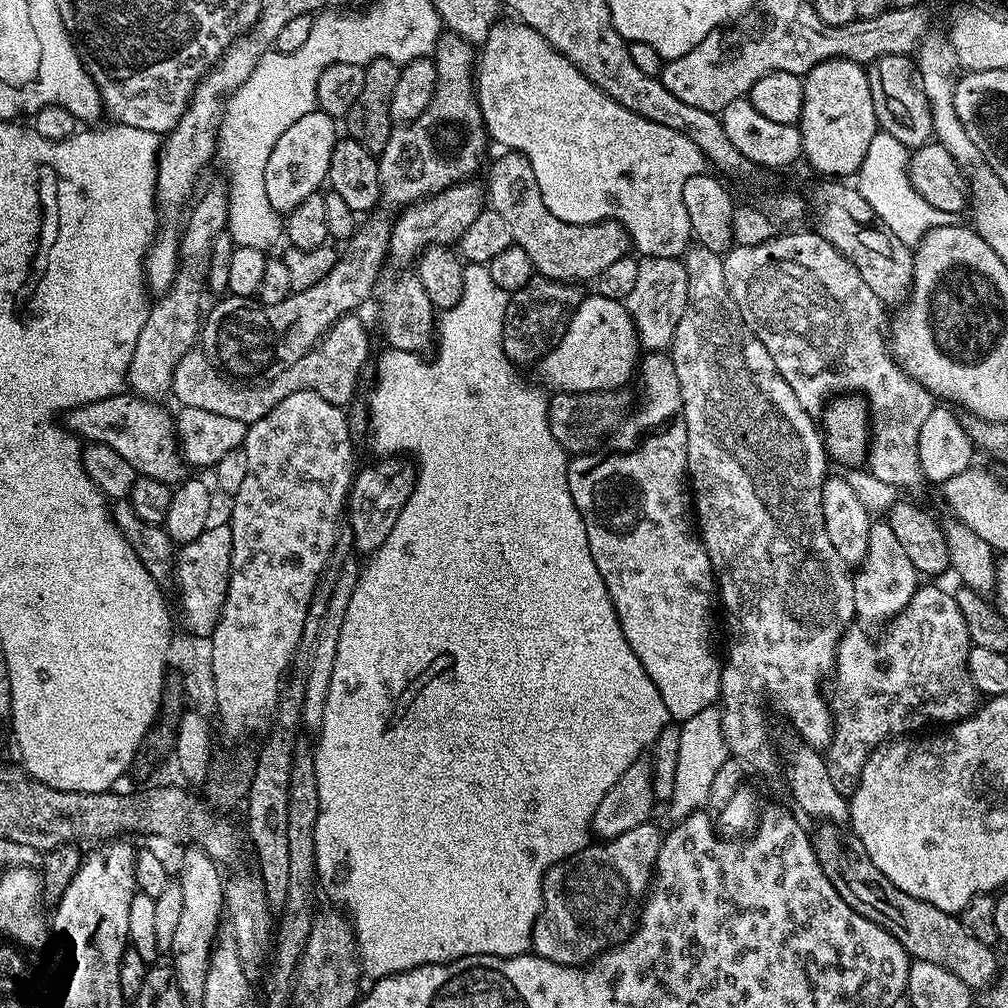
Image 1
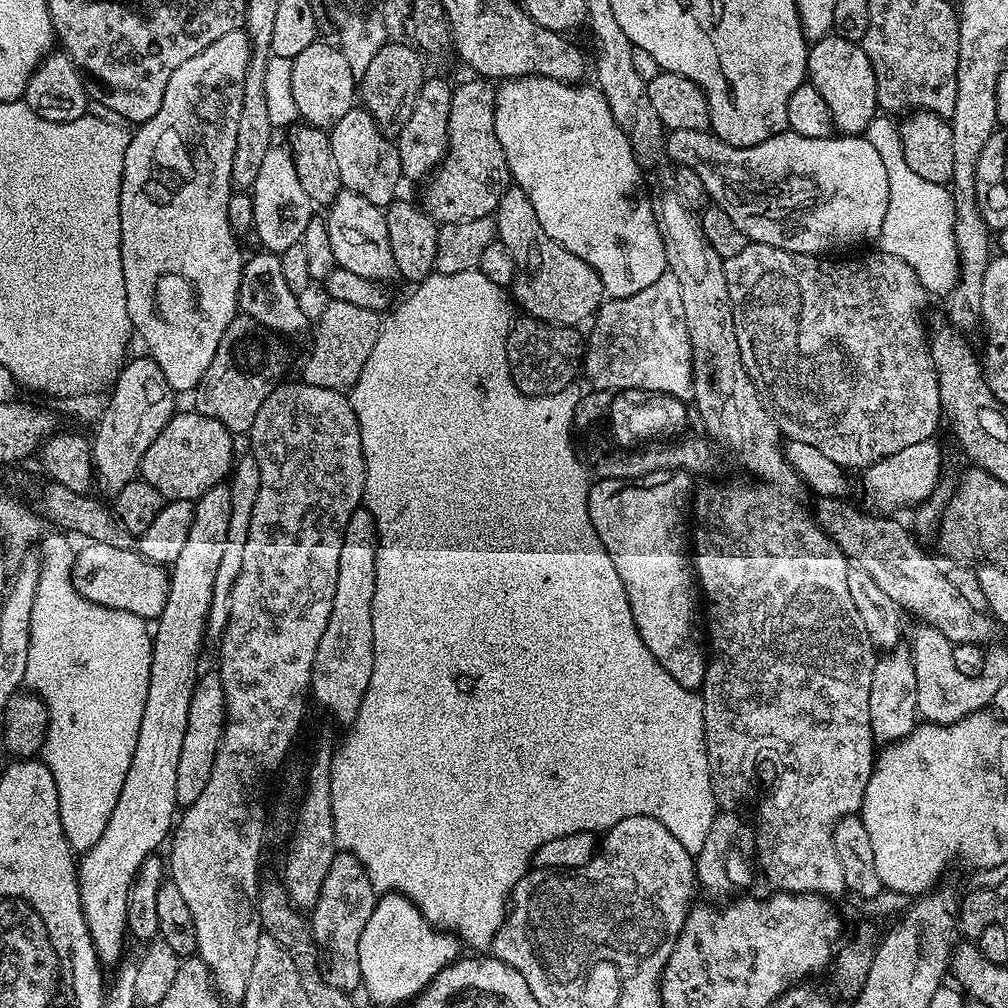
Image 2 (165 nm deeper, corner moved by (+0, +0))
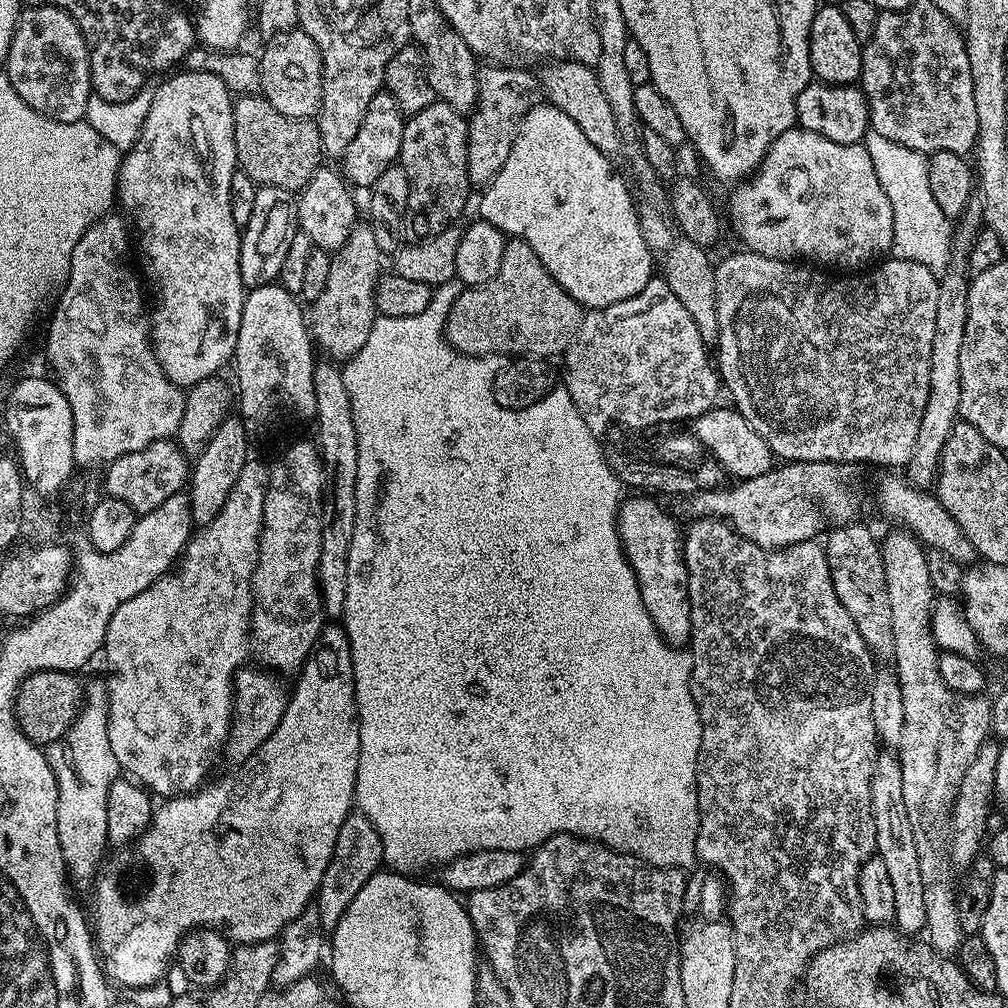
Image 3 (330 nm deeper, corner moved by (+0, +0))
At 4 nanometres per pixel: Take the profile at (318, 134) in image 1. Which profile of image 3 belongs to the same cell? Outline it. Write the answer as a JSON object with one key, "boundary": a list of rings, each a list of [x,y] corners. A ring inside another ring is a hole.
{"boundary":[[[269,184],[257,187],[254,214],[250,214],[250,222],[246,222],[240,237],[240,273],[245,289],[279,281],[286,250],[290,250],[295,210],[293,193],[285,188]]]}

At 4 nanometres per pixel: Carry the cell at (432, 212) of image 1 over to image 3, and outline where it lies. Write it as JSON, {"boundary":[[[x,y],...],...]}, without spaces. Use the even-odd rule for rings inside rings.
{"boundary":[[[488,62],[483,66],[477,67],[476,77],[478,78],[478,98],[476,99],[476,106],[472,109],[470,115],[467,117],[468,121],[468,176],[472,179],[473,185],[476,186],[487,186],[494,182],[494,178],[498,174],[498,170],[502,170],[506,166],[506,158],[510,158],[510,150],[514,146],[514,138],[516,137],[516,129],[520,127],[520,122],[523,120],[524,115],[529,110],[537,107],[538,101],[541,99],[542,89],[540,82],[535,71],[527,72],[524,68],[508,68],[512,66],[505,66],[500,62]]]}

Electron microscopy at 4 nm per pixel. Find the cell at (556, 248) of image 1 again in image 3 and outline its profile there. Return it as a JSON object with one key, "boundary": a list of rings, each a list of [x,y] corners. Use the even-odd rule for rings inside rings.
{"boundary":[[[509,239],[505,243],[502,250],[502,266],[498,266],[498,274],[494,278],[490,278],[490,282],[478,284],[475,286],[465,287],[458,294],[458,298],[454,302],[454,306],[448,312],[448,320],[444,324],[444,335],[449,344],[463,356],[496,356],[499,354],[504,358],[553,358],[559,357],[568,351],[568,347],[572,345],[572,340],[578,334],[580,329],[580,321],[584,319],[585,309],[574,298],[570,298],[570,294],[566,294],[566,290],[562,290],[562,286],[558,286],[558,282],[546,270],[546,266],[542,266],[542,262],[538,258],[538,254],[534,254],[534,250],[525,240]]]}

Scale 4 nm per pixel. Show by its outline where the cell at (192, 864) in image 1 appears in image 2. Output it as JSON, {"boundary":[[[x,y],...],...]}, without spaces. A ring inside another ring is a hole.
{"boundary":[[[212,670],[199,677],[190,698],[190,718],[186,718],[186,734],[182,737],[182,754],[178,758],[178,778],[174,794],[176,803],[187,806],[202,794],[206,782],[210,782],[210,770],[214,770],[214,758],[218,754],[220,739],[224,733],[224,691],[219,671]]]}

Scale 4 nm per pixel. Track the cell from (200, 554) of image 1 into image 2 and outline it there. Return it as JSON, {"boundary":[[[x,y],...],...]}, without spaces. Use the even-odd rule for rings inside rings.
{"boundary":[[[113,544],[83,545],[85,548],[72,558],[72,585],[77,594],[114,610],[126,610],[138,614],[138,618],[155,622],[166,607],[169,569],[163,564],[155,564],[132,548],[119,548]]]}

